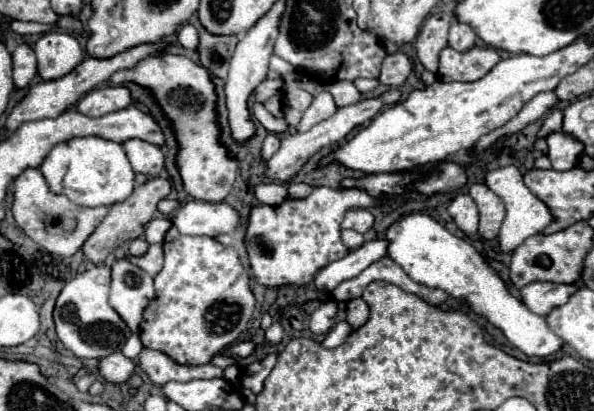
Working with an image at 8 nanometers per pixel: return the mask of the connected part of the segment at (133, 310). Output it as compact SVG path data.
M115 260L111 266L111 296L109 304L137 332L145 306L153 300L153 278L139 266L121 266Z

